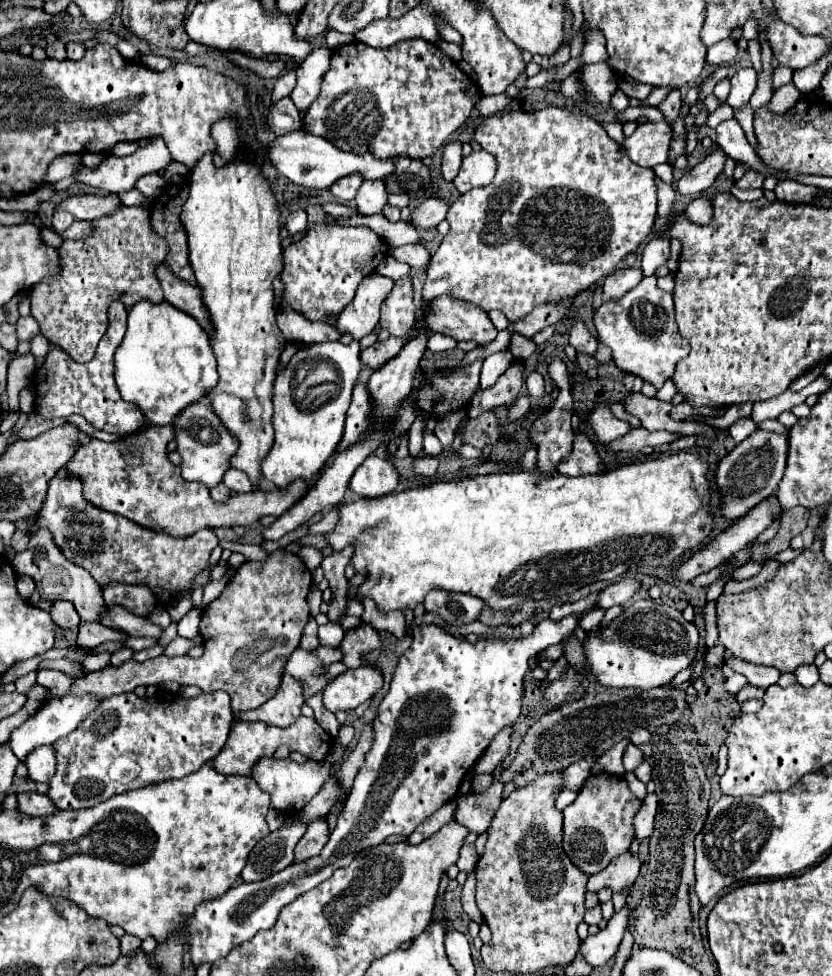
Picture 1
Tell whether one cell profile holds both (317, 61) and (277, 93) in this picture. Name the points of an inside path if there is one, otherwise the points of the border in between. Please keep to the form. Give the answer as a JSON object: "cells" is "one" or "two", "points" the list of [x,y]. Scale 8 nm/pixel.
{"cells":"two","points":[[289,98],[297,82],[296,67]]}

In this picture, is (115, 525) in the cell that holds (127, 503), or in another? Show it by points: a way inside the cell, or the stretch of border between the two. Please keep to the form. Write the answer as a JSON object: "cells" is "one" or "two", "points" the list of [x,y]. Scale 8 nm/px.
{"cells":"two","points":[[85,498],[85,501],[88,501],[92,506],[96,506],[96,508],[129,518],[137,525],[157,532]]}

